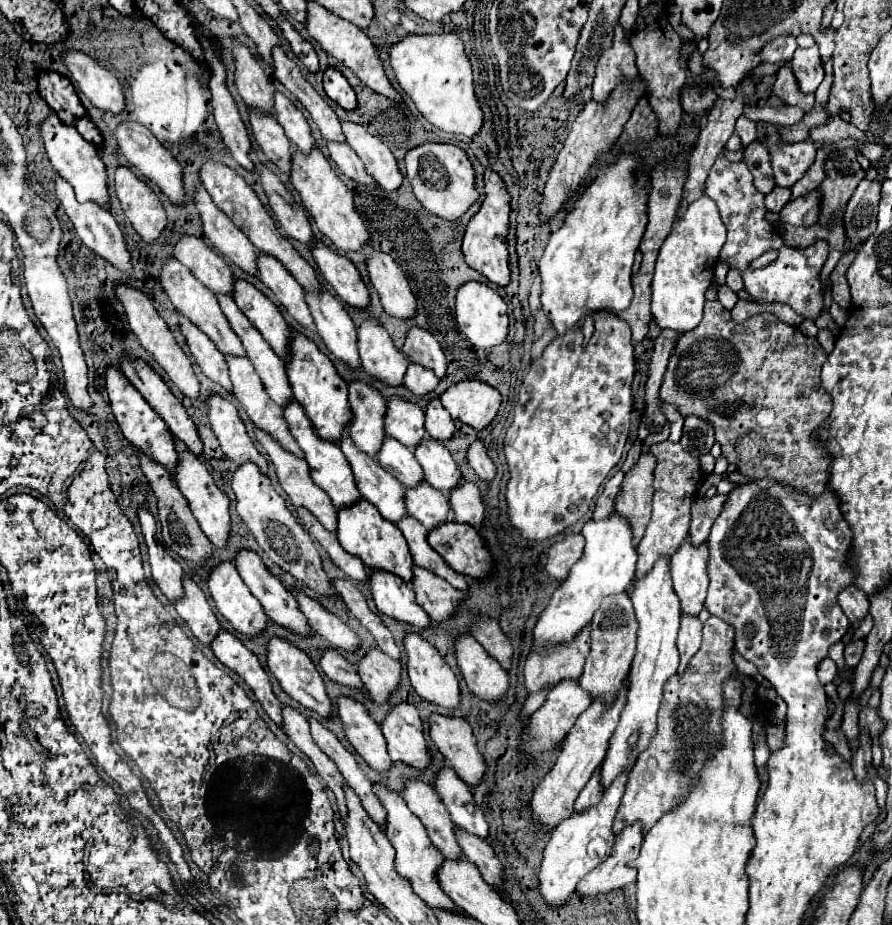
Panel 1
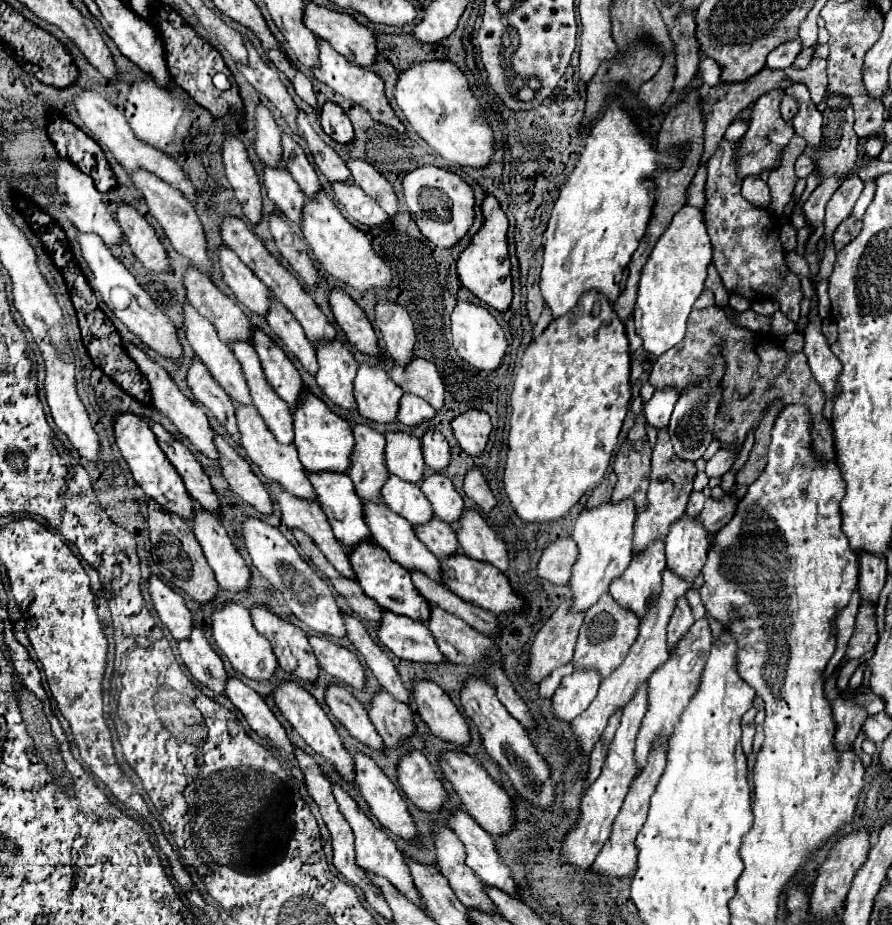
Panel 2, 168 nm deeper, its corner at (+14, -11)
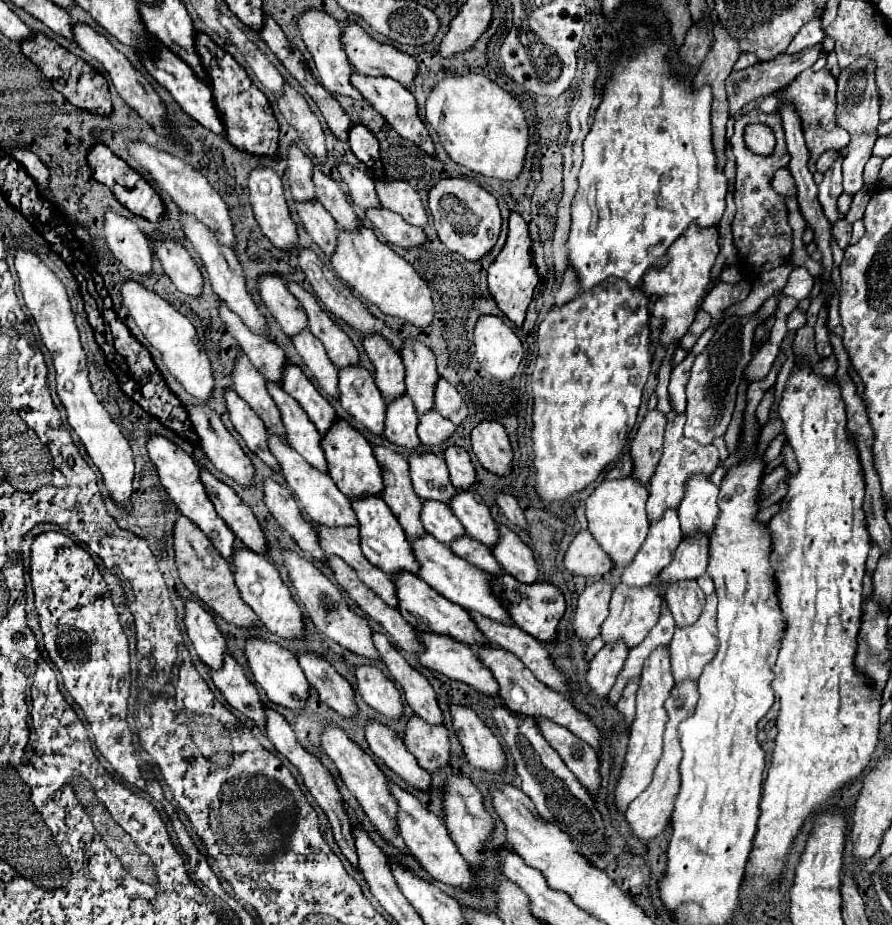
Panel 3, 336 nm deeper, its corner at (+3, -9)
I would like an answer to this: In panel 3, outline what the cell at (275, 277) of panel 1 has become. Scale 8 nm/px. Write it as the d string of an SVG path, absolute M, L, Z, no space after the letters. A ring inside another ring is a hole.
M303 331L293 337L293 345L303 357L303 363L309 367L313 377L325 395L339 399L339 367L331 365L323 345L309 331Z

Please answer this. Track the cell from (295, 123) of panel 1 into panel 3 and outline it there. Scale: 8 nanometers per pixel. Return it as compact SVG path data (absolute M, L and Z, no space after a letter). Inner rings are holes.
M315 167L315 171L313 171L313 183L317 187L317 201L333 215L333 219L339 223L339 227L357 231L361 227L361 221L355 215L353 207L349 205L345 193L339 189L339 185L333 179L329 179L327 175L323 175L319 171L319 167Z

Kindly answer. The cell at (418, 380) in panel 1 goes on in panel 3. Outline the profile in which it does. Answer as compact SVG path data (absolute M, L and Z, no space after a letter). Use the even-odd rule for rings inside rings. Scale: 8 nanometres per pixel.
M429 411L419 417L417 433L423 445L441 445L455 433L455 425L443 419L437 411Z

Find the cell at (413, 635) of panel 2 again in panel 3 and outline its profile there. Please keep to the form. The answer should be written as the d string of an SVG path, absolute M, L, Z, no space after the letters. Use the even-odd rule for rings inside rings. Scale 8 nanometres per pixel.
M419 633L419 637L425 643L425 653L419 653L417 657L427 669L443 673L445 677L449 677L453 681L467 683L469 687L473 687L477 693L481 693L485 697L497 697L499 695L499 685L497 685L493 673L479 661L479 657L475 657L475 649L471 649L469 645L463 645L451 637L445 637L445 635Z

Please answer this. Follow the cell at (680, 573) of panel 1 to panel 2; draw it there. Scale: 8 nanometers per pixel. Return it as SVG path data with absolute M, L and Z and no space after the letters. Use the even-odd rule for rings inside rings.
M682 517L670 527L666 543L666 569L674 575L680 575L690 587L690 591L696 591L694 579L700 575L704 563L706 563L706 551L708 551L708 533L702 529L702 525L696 523L692 517Z

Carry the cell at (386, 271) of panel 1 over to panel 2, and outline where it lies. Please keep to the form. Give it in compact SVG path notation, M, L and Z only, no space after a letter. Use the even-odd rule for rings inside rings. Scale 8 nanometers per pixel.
M386 297L376 299L374 315L376 315L374 323L384 337L386 351L390 353L394 363L406 365L412 359L412 347L416 341L410 315L406 313L406 309L402 309L398 303Z

